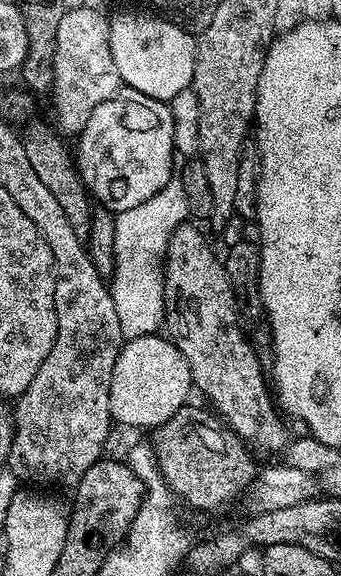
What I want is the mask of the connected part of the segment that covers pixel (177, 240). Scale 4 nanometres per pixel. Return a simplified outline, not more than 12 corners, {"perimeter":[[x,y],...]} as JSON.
{"perimeter":[[191,224],[165,254],[166,336],[256,450],[286,450],[227,266]]}

